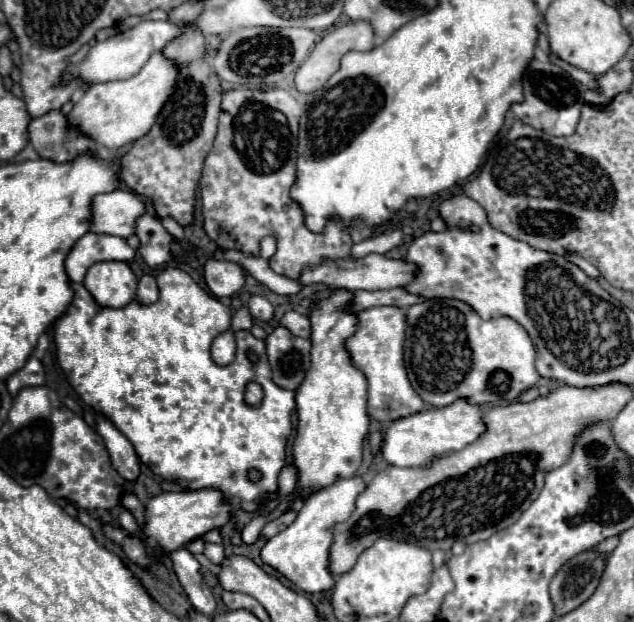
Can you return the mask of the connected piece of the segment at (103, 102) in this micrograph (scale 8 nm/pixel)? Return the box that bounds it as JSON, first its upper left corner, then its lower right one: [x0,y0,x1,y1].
[67,51,179,149]

